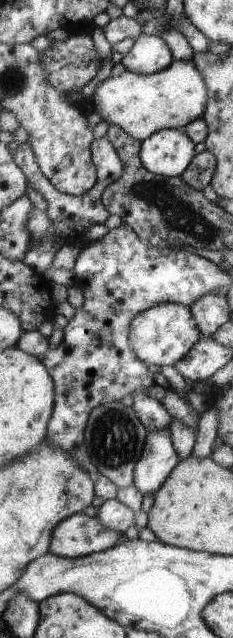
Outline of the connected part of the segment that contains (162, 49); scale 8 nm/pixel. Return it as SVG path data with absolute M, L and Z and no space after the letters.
M140 34L122 64L126 70L153 74L166 69L175 60L173 51L160 34Z

